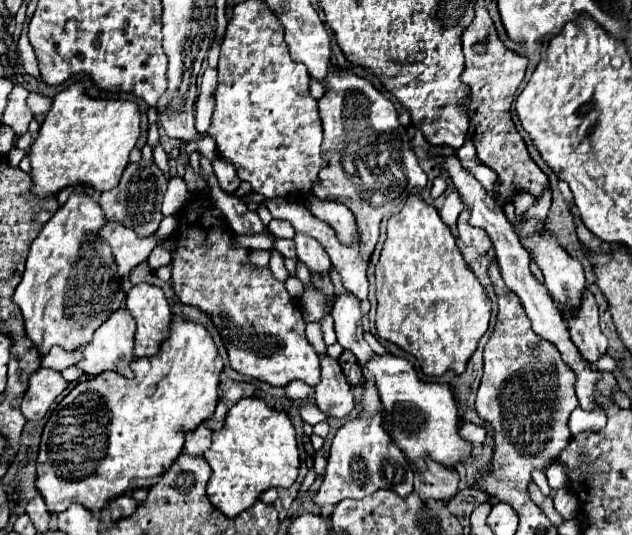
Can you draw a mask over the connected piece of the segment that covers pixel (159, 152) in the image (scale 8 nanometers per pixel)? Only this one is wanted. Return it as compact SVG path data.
M158 143L153 148L153 157L155 162L157 163L157 166L162 169L162 171L167 175L167 178L170 177L169 173L169 164L168 164L168 155L164 151L161 143Z

